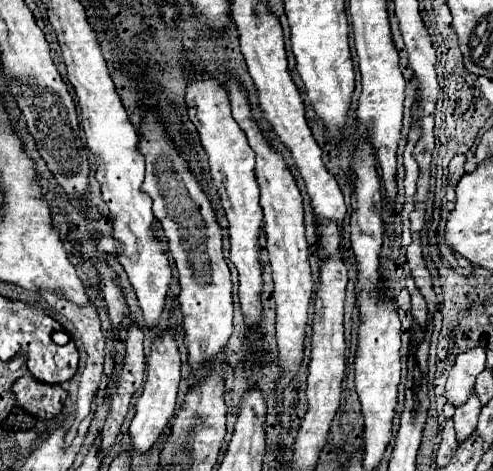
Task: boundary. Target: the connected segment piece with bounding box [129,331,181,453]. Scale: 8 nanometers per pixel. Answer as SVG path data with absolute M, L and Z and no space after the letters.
M163 331L151 345L151 355L145 361L147 365L147 377L143 385L143 393L139 395L135 403L135 417L131 421L129 433L133 441L133 449L137 453L145 453L151 449L151 445L157 441L157 437L163 433L167 421L175 413L175 399L177 399L177 387L179 387L179 371L181 371L181 359L177 343L171 335L171 331Z

